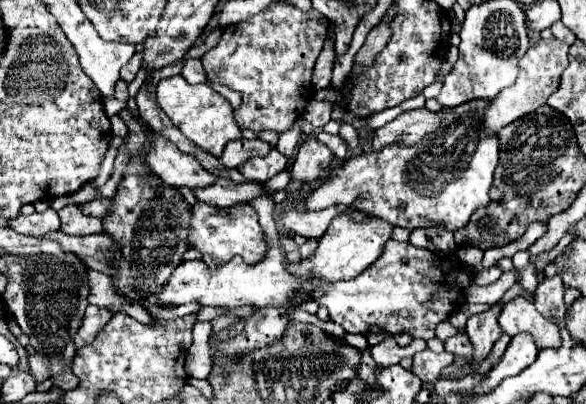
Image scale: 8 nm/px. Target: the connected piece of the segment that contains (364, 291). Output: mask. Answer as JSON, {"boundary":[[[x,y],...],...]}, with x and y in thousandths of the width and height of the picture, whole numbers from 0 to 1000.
{"boundary":[[[664,594],[654,614],[654,629],[626,663],[613,688],[585,693],[572,703],[548,703],[534,738],[544,757],[558,757],[561,782],[568,797],[582,802],[596,827],[623,827],[633,807],[647,807],[650,817],[664,827],[684,827],[695,822],[701,837],[722,837],[735,842],[742,832],[742,807],[770,782],[770,772],[783,757],[790,743],[780,713],[780,683],[783,683],[787,653],[780,639],[759,639],[749,629],[739,629],[725,614],[708,614],[698,599],[674,599]]]}

